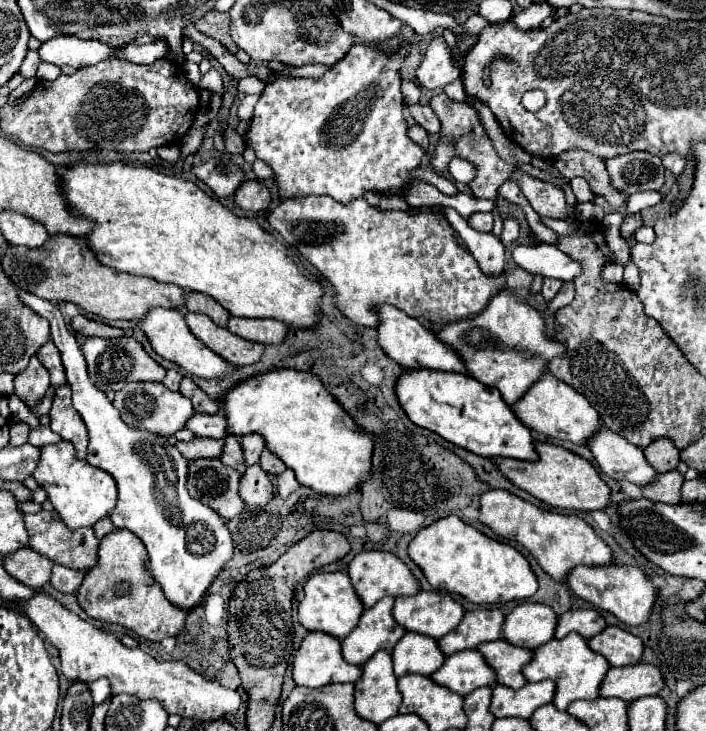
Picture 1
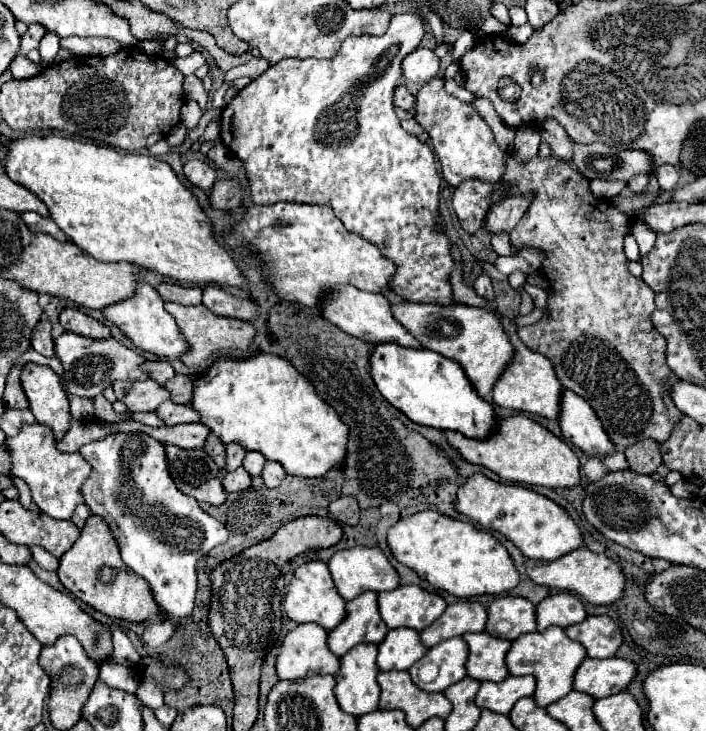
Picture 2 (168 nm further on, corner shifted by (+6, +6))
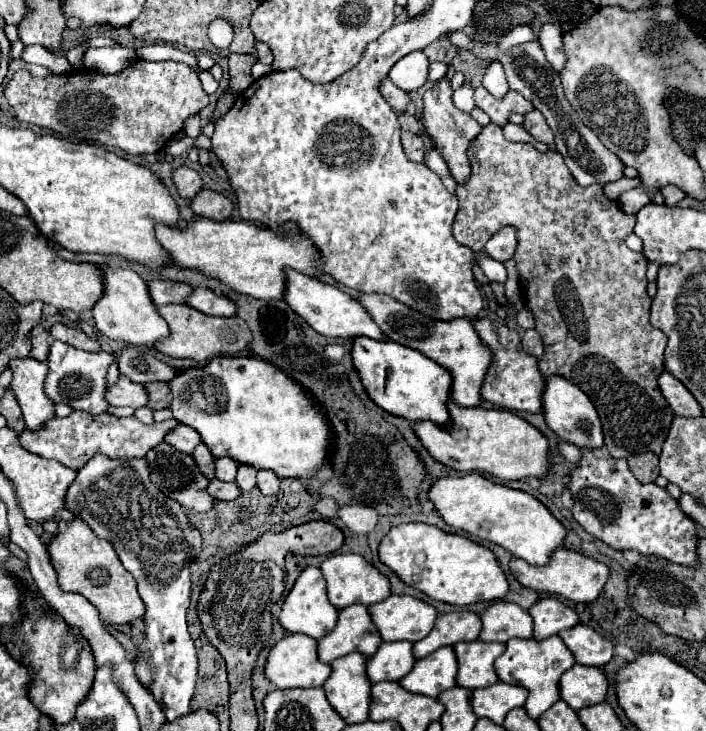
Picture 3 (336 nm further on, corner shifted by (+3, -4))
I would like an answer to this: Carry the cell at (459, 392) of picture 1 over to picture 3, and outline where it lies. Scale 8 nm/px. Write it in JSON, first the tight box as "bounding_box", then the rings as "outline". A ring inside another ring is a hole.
{"bounding_box":[352,338,452,426],"outline":[[[354,338],[352,340],[352,362],[360,376],[362,386],[366,388],[372,402],[394,416],[402,416],[410,422],[432,420],[438,426],[450,422],[446,404],[450,402],[450,384],[452,376],[448,370],[442,370],[424,354],[400,346],[390,340],[372,340],[372,338]]]}

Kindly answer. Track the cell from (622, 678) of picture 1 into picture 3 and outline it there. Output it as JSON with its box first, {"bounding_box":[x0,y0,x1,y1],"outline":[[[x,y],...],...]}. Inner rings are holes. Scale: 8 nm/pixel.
{"bounding_box":[560,664,606,710],"outline":[[[574,664],[560,678],[560,696],[572,710],[600,704],[606,698],[606,674],[600,668]]]}

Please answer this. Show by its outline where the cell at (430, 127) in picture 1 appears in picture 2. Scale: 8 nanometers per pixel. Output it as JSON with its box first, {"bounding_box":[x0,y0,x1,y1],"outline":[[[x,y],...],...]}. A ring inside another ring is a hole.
{"bounding_box":[395,86,417,110],"outline":[[[399,86],[399,88],[395,90],[395,106],[403,108],[403,110],[411,110],[413,104],[415,104],[415,100],[417,100],[417,98],[415,98],[405,86]]]}

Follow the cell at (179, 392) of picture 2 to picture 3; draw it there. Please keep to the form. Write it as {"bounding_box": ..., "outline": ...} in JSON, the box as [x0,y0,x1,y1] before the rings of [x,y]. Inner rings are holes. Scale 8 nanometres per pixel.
{"bounding_box":[144,382,172,410],"outline":[[[150,382],[144,388],[148,392],[148,406],[152,410],[168,408],[168,404],[172,400],[172,394],[170,394],[170,388],[168,388],[166,382]]]}

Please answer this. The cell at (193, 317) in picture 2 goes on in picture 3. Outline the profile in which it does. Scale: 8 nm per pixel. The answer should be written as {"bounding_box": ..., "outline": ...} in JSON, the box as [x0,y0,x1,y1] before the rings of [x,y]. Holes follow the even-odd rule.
{"bounding_box":[156,304,252,364],"outline":[[[168,304],[168,306],[158,306],[156,310],[170,326],[170,336],[162,338],[156,344],[156,350],[174,358],[190,358],[196,364],[204,364],[214,356],[238,354],[252,340],[252,332],[248,324],[238,316],[230,316],[230,318],[206,316],[186,304]]]}

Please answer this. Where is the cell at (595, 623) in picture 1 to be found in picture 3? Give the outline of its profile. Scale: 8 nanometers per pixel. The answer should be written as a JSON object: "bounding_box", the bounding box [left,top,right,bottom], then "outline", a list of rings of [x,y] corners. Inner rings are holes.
{"bounding_box":[528,598,578,640],"outline":[[[542,598],[534,602],[528,610],[534,620],[534,638],[544,640],[548,636],[558,634],[570,626],[578,624],[578,614],[562,604],[558,598]]]}

